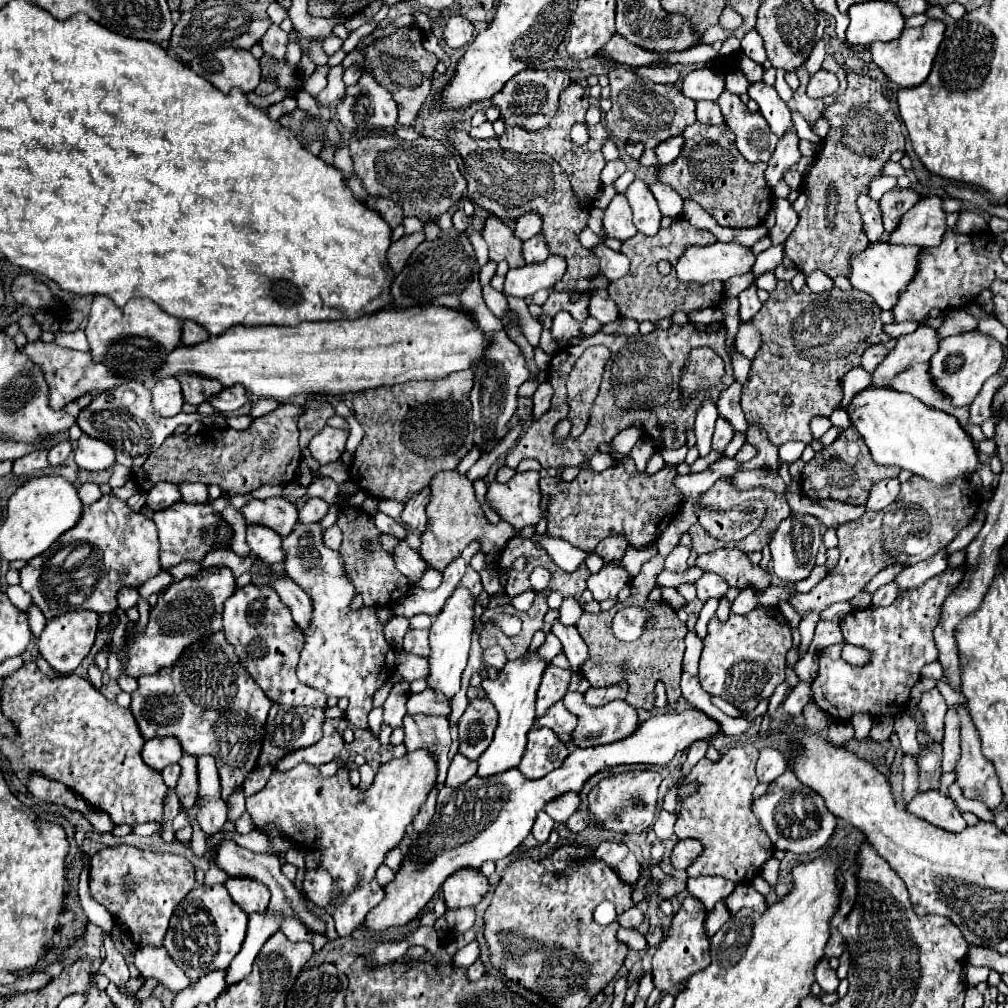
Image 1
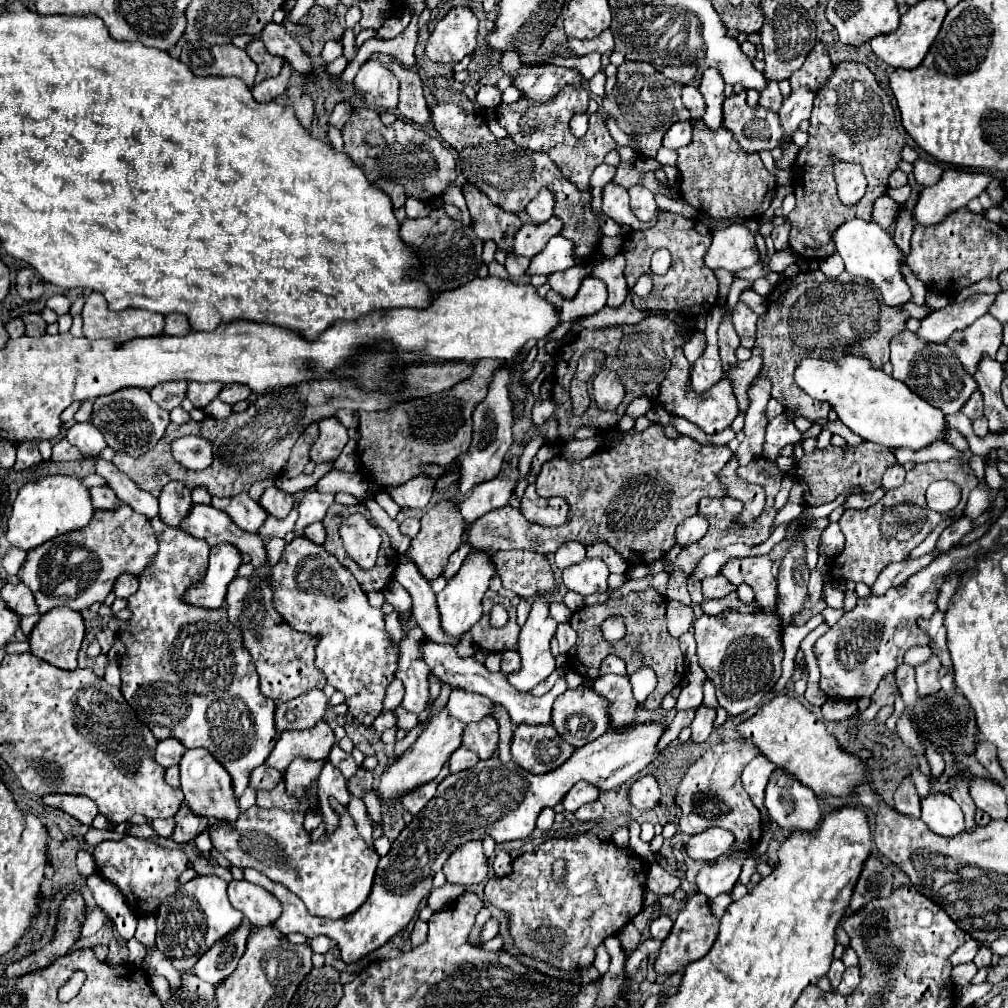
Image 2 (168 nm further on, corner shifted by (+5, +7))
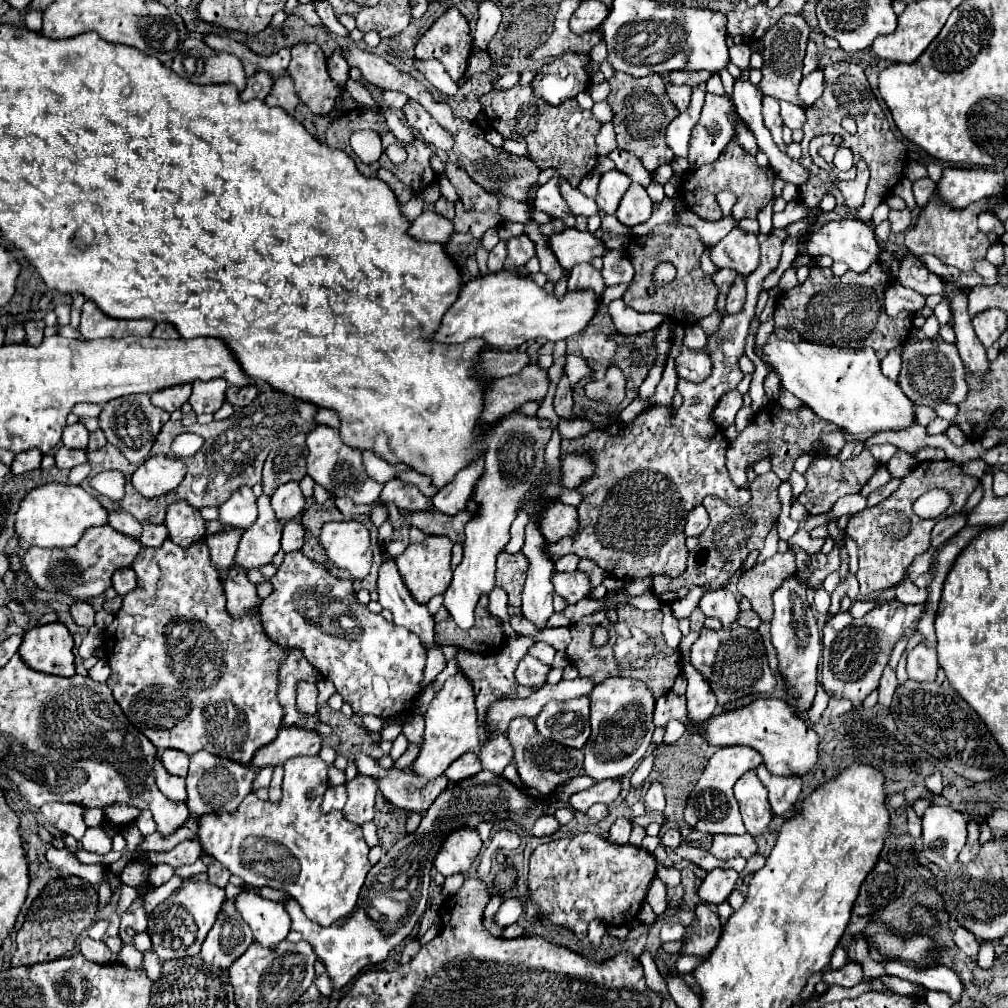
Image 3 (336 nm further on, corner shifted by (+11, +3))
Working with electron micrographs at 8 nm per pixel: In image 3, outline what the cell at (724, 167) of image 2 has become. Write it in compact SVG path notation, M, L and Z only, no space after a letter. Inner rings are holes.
M735 140L729 142L725 154L721 154L721 158L709 166L701 166L701 170L695 170L683 184L683 200L687 204L687 208L691 212L695 212L699 218L703 220L721 220L723 212L715 200L715 196L721 190L731 190L737 196L737 204L733 206L731 216L741 220L741 218L757 218L759 210L773 200L773 180L775 180L775 172L771 168L763 168L755 162L755 156L747 154Z

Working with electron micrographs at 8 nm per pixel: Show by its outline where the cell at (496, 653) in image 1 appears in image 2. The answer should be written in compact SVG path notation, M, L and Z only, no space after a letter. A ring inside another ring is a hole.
M515 650L513 652L501 652L501 672L509 674L515 670L519 670L519 654Z

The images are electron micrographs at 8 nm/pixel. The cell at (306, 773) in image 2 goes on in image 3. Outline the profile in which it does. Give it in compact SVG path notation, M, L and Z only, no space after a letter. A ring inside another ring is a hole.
M291 758L285 764L281 802L271 804L269 800L259 800L255 792L251 792L233 814L219 812L197 816L197 836L207 854L221 862L231 874L243 878L249 886L283 888L299 902L307 918L321 926L337 922L337 918L347 916L355 908L365 876L371 870L361 826L349 822L341 812L321 812L319 806L325 790L327 764L321 758ZM253 842L265 848L267 844L285 846L289 850L285 866L267 866L273 864L267 860L267 852L253 856Z

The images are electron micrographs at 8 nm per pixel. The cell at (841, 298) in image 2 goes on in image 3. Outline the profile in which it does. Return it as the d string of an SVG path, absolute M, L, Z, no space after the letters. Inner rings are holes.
M879 260L873 262L865 274L847 272L845 278L833 276L831 268L811 268L809 278L803 284L783 292L777 300L775 328L795 328L807 342L817 344L839 344L853 348L869 346L877 352L877 358L883 360L889 350L907 340L913 328L913 316L909 312L901 312L895 318L885 314L885 288L893 282L893 274L883 268Z

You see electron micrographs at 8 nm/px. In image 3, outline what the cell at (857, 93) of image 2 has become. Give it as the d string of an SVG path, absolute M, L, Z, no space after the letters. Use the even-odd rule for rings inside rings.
M837 62L837 64L829 64L825 66L825 92L821 94L821 98L811 104L805 114L807 114L807 122L803 126L803 156L799 158L799 162L809 170L811 178L805 186L799 188L799 198L803 204L807 204L811 208L811 214L817 214L817 224L811 228L817 230L821 224L825 222L831 222L831 220L841 220L841 218L857 218L857 220L869 220L873 210L891 194L893 186L903 178L903 172L905 172L905 164L907 164L907 148L901 140L895 138L893 130L889 128L889 122L885 120L885 114L875 98L875 94L871 92L871 86L865 78L865 72L859 64L853 64L853 62ZM845 116L853 116L857 120L857 134L847 134L843 128L841 128L841 120ZM817 134L841 134L843 136L843 146L851 148L855 156L863 158L867 164L869 164L869 170L871 170L871 180L867 184L867 194L865 194L865 202L863 206L853 214L845 204L843 204L843 196L839 192L839 188L831 182L831 178L825 174L825 170L817 168L813 162L811 162L811 156L809 156L809 142L813 136ZM825 194L833 194L837 198L837 208L833 212L821 212L819 210L819 202Z

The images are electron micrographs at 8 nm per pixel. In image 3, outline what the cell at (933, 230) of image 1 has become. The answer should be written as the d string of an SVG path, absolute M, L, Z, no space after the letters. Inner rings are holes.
M947 166L937 184L937 194L953 208L965 208L987 196L995 196L1005 188L1005 174L985 168Z

